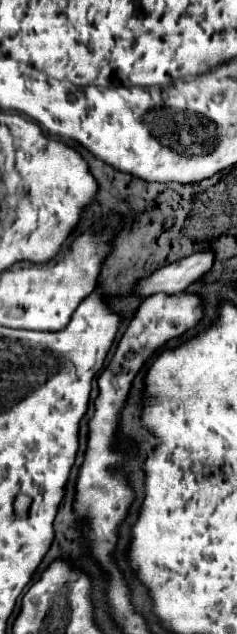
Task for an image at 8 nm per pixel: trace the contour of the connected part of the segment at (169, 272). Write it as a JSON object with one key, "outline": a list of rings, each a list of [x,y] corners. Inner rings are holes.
{"outline":[[[213,251],[193,253],[181,261],[175,261],[155,271],[149,279],[139,283],[137,291],[143,297],[155,295],[155,293],[167,293],[167,295],[181,293],[213,267],[213,259],[215,259]]]}

